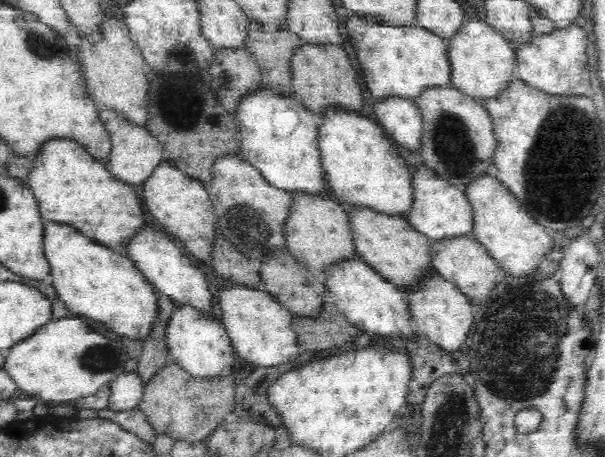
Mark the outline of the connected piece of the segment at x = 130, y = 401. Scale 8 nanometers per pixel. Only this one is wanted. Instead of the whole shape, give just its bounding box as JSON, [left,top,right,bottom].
[108,365,144,412]

